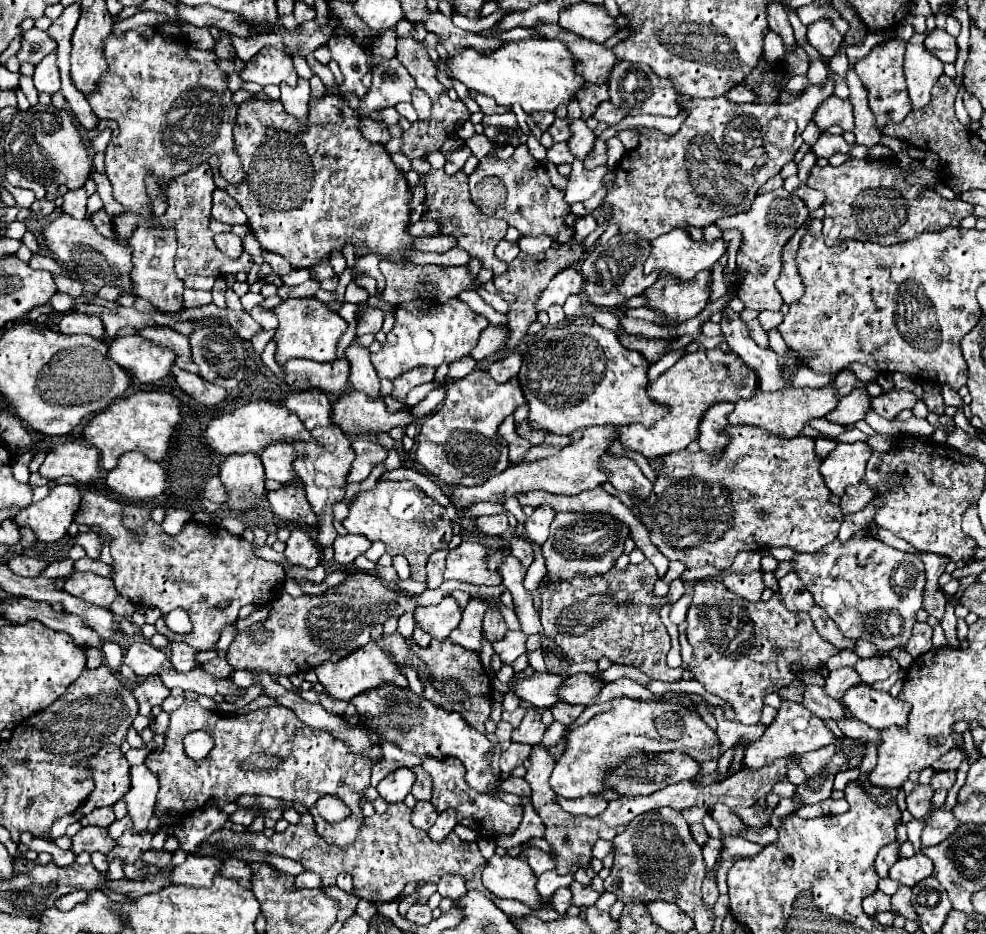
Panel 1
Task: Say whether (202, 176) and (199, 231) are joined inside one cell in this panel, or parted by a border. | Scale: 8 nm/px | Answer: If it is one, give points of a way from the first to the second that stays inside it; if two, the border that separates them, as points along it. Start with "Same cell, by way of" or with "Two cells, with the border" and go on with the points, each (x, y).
Same cell, by way of (197, 204)

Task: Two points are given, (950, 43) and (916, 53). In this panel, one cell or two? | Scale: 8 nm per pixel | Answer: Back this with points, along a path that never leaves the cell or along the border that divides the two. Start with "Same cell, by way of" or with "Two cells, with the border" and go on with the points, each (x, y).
Two cells, with the border (927, 33), (925, 39), (925, 47), (935, 57), (938, 57), (938, 60), (943, 61), (944, 64)

